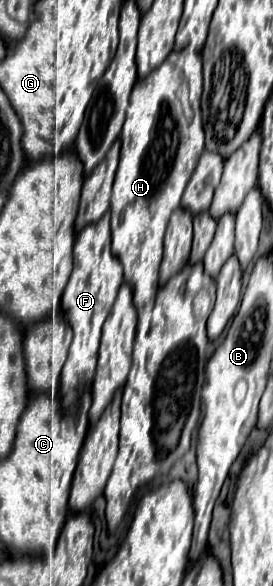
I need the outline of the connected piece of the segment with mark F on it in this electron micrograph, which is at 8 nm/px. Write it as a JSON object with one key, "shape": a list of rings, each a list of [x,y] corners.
{"shape":[[[109,212],[101,216],[99,222],[89,224],[77,234],[75,248],[73,248],[73,272],[65,286],[61,306],[67,314],[69,326],[73,330],[73,342],[69,348],[67,364],[61,372],[61,406],[67,410],[71,404],[77,402],[83,386],[93,380],[95,366],[97,366],[97,350],[101,338],[101,326],[115,302],[117,290],[123,282],[123,268],[119,260],[115,260],[111,252],[111,230],[109,230]]]}

